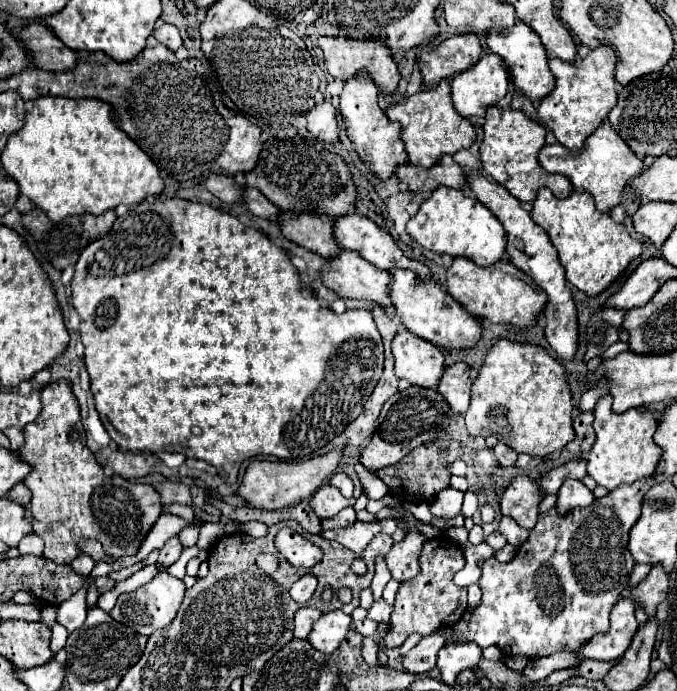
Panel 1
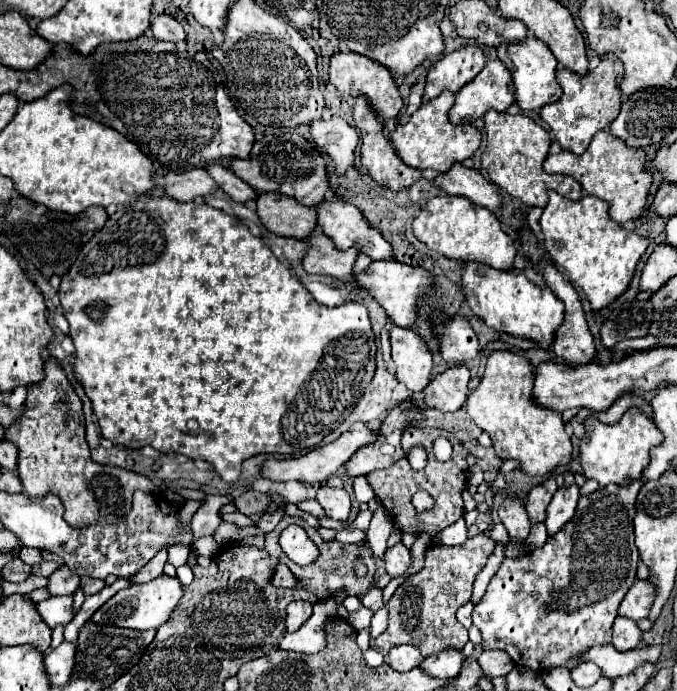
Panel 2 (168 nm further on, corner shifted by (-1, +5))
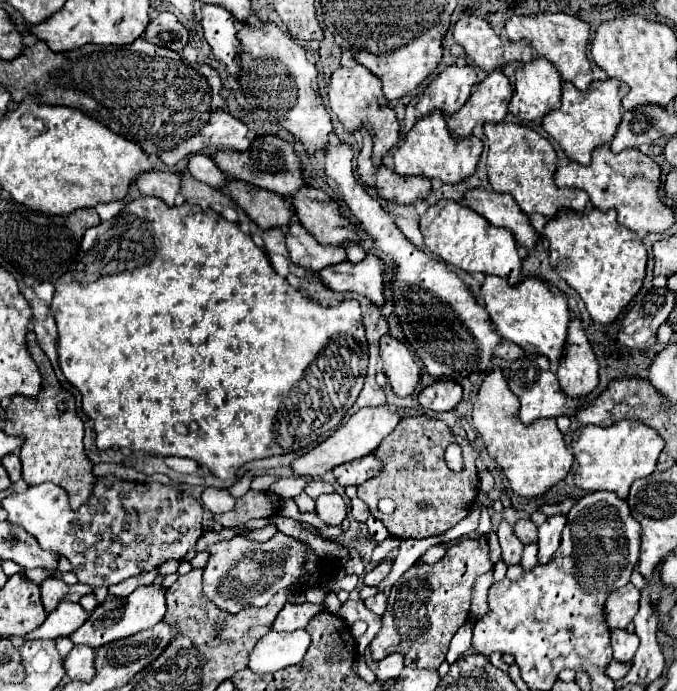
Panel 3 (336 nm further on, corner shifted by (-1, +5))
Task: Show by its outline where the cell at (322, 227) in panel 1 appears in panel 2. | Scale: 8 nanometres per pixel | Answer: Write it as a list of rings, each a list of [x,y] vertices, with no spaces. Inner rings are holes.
[[[262,192],[256,196],[256,208],[264,228],[272,234],[304,240],[316,228],[316,210],[298,204],[290,196]]]

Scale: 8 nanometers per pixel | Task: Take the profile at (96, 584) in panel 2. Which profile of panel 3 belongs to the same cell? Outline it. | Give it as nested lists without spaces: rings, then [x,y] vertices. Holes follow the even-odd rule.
[[[48,578],[40,584],[40,594],[42,594],[42,604],[46,608],[46,612],[52,612],[60,600],[70,600],[70,602],[78,602],[84,594],[92,592],[90,586],[86,584],[74,584],[68,586],[66,582],[62,582],[60,578]]]

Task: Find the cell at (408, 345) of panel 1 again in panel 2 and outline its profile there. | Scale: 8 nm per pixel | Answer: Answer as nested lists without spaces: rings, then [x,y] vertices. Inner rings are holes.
[[[394,326],[390,332],[392,360],[396,364],[396,380],[410,392],[422,392],[432,374],[432,354],[426,342],[410,328]]]

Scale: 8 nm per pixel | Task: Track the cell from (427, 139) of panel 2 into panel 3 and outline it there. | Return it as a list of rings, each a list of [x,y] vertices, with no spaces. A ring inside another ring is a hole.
[[[430,112],[416,120],[412,130],[406,134],[404,144],[394,152],[394,170],[404,176],[426,176],[438,178],[446,184],[456,184],[474,174],[478,158],[482,154],[482,140],[470,136],[464,142],[456,142],[446,128],[446,116],[442,112]]]

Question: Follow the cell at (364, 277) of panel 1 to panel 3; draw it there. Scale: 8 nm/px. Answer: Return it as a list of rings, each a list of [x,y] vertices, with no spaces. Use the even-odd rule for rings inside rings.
[[[296,218],[290,224],[292,226],[286,226],[284,232],[286,232],[286,244],[288,244],[290,260],[294,264],[304,266],[312,272],[320,272],[326,266],[340,264],[342,260],[346,260],[344,248],[318,244],[316,238],[310,236],[310,232],[306,228],[302,228],[302,224]]]

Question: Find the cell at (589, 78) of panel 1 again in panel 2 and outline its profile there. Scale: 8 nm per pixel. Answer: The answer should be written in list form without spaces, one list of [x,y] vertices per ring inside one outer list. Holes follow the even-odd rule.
[[[602,56],[602,62],[596,70],[588,72],[586,76],[580,74],[570,74],[570,70],[558,70],[556,80],[560,88],[564,90],[562,98],[554,104],[548,104],[542,108],[540,116],[552,130],[554,138],[562,146],[562,150],[582,154],[586,152],[592,136],[598,130],[604,130],[618,114],[622,106],[622,92],[620,92],[620,82],[622,82],[624,70],[622,64],[614,62],[612,56]]]

